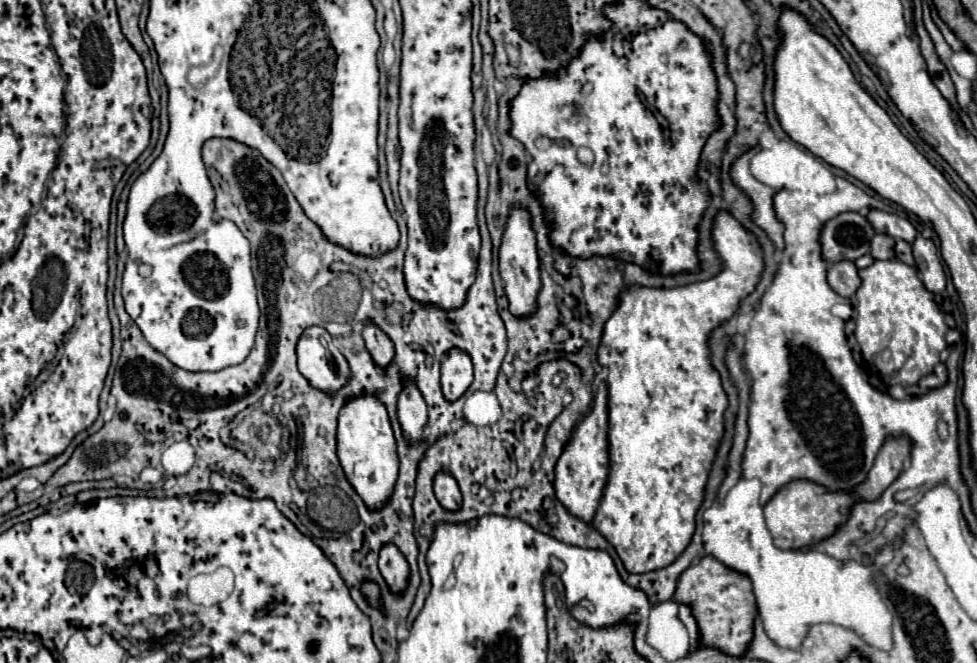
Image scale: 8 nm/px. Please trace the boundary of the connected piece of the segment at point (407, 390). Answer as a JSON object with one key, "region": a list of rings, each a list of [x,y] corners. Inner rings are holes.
{"region":[[[407,376],[401,378],[401,392],[399,392],[399,422],[403,428],[403,434],[409,444],[415,444],[423,438],[423,428],[427,422],[427,404],[415,388],[413,380],[407,380]]]}

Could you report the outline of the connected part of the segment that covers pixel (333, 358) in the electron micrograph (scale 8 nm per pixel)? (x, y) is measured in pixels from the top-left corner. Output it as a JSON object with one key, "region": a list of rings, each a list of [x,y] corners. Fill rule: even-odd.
{"region":[[[307,328],[297,342],[299,372],[319,390],[335,392],[349,378],[349,366],[345,356],[331,344],[331,336],[325,328]]]}

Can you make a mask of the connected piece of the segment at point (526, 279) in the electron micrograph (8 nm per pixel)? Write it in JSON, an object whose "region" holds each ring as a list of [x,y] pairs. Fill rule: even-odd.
{"region":[[[513,208],[509,212],[503,242],[499,248],[499,270],[505,282],[505,292],[509,298],[509,310],[513,316],[527,316],[535,310],[535,298],[541,288],[539,280],[539,258],[535,248],[535,230],[531,228],[531,216],[525,208]]]}

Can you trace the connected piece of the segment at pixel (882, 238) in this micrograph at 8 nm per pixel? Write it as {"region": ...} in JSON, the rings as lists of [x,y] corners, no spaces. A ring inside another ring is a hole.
{"region":[[[875,234],[871,240],[871,256],[875,260],[891,260],[891,258],[895,258],[893,246],[895,246],[895,240],[891,236]]]}

